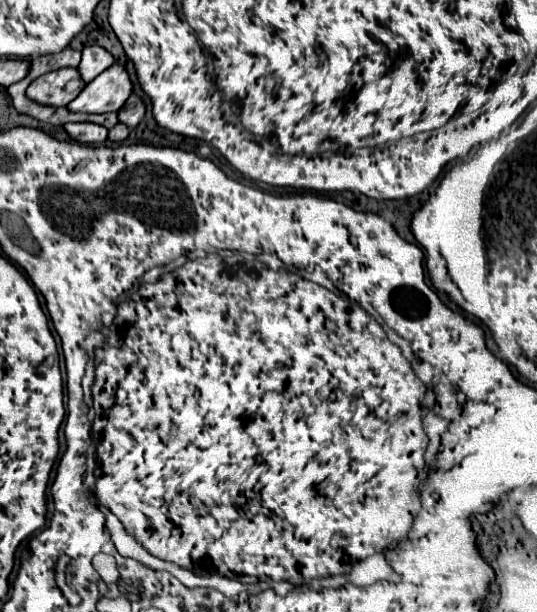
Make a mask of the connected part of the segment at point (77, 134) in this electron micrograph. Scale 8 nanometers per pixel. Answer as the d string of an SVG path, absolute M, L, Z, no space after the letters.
M66 123L64 129L68 131L68 135L72 139L76 139L78 143L86 143L86 145L94 145L94 143L104 143L108 137L108 129L100 127L96 123Z

